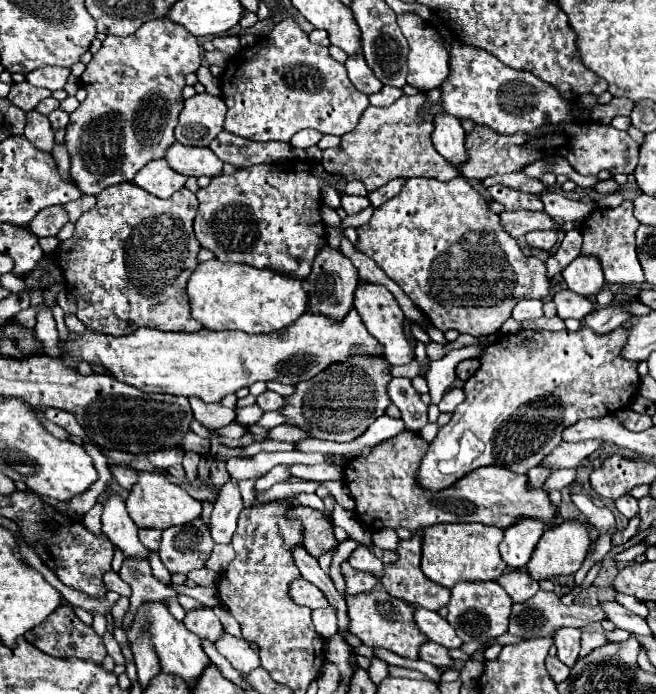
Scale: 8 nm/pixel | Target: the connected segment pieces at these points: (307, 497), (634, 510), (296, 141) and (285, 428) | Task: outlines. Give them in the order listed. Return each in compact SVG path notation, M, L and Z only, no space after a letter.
M299 494L299 496L295 496L295 500L297 500L299 504L303 504L303 506L311 506L311 508L315 508L315 510L323 512L323 514L331 520L331 512L327 512L325 502L323 502L317 494Z
M621 496L619 500L615 500L615 506L617 506L617 510L619 510L627 520L631 520L631 518L635 518L635 516L639 514L637 500L631 498L631 496Z
M301 130L301 132L297 132L293 136L291 146L295 146L295 148L311 148L311 146L315 146L321 140L321 136L323 134L315 132L315 130Z
M283 424L283 426L273 428L269 432L269 438L271 440L281 440L281 442L299 442L299 440L305 440L307 434L301 428L295 428L291 424Z

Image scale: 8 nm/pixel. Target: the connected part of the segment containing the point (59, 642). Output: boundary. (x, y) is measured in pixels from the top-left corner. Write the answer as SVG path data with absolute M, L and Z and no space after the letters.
M61 604L43 624L35 626L33 630L29 630L29 632L25 634L25 638L27 638L27 642L31 642L35 648L39 648L41 652L51 654L51 656L83 658L83 660L93 660L93 662L97 662L97 664L101 664L103 658L107 656L107 650L105 650L105 646L103 646L101 636L97 636L97 632L95 632L91 626L83 624L83 622L75 616L73 608L67 606L67 604Z

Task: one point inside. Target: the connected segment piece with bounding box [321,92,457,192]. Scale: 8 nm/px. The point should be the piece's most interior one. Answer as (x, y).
(395, 142)

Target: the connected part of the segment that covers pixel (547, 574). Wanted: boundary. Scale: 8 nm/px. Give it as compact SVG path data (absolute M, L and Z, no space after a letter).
M561 522L559 526L547 528L547 532L541 536L531 560L527 562L527 574L531 574L531 578L535 582L551 580L553 576L571 576L581 568L581 564L583 564L583 560L587 556L589 544L591 544L591 540L589 540L587 524Z

